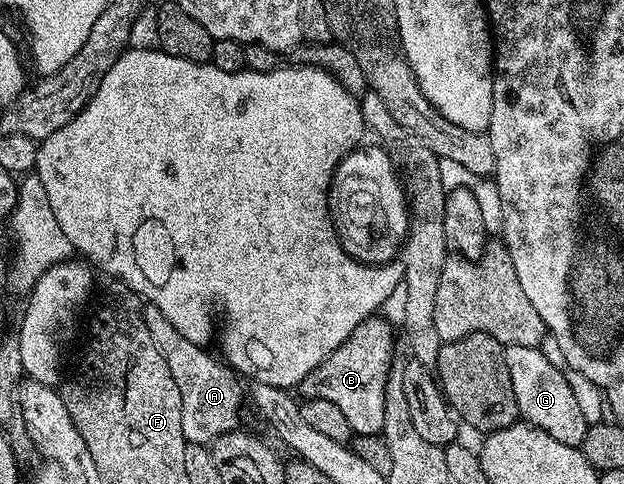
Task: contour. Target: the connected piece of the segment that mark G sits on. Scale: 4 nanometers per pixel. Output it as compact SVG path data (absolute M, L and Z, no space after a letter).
M509 344L503 353L505 366L509 366L509 378L513 378L513 394L517 398L520 417L534 428L545 430L549 438L579 448L587 433L589 419L583 413L584 405L573 398L564 369L558 363L555 365L539 348Z

